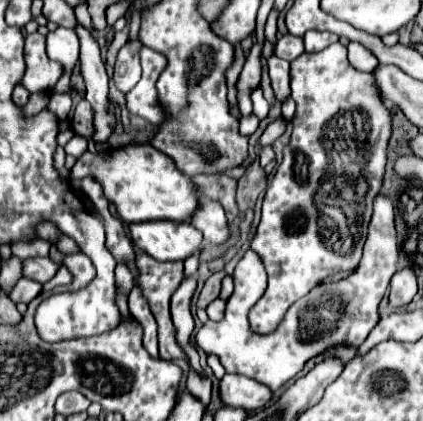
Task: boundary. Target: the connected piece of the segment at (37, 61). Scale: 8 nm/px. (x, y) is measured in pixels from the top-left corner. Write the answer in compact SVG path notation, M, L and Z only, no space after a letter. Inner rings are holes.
M39 33L25 35L25 75L21 85L29 93L47 93L63 75L63 65L51 61L45 53L45 37Z

